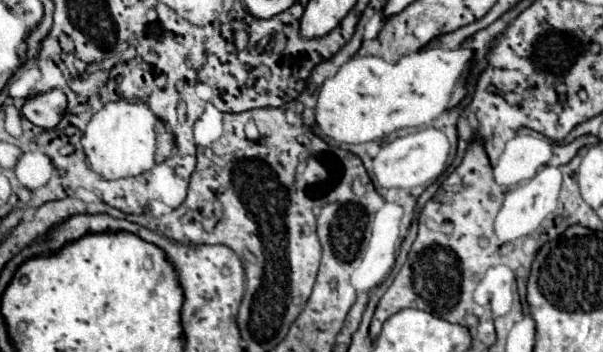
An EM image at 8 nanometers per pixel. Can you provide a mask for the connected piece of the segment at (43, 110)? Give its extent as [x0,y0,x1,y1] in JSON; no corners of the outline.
[22,89,66,129]

